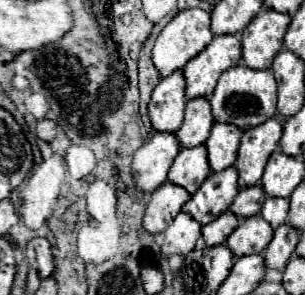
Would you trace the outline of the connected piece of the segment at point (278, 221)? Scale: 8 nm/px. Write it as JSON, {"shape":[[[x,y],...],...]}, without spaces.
{"shape":[[[267,198],[263,208],[261,208],[261,216],[273,226],[281,226],[285,224],[287,220],[287,214],[289,214],[289,198]]]}

